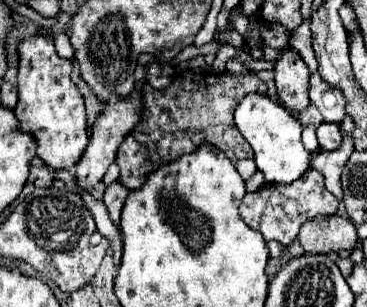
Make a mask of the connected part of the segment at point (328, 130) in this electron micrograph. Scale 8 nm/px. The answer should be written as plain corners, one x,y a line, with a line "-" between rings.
324,121
316,129
316,133
318,133
318,143
322,149
332,151
332,149
338,149
342,145
342,129
338,123
326,123

